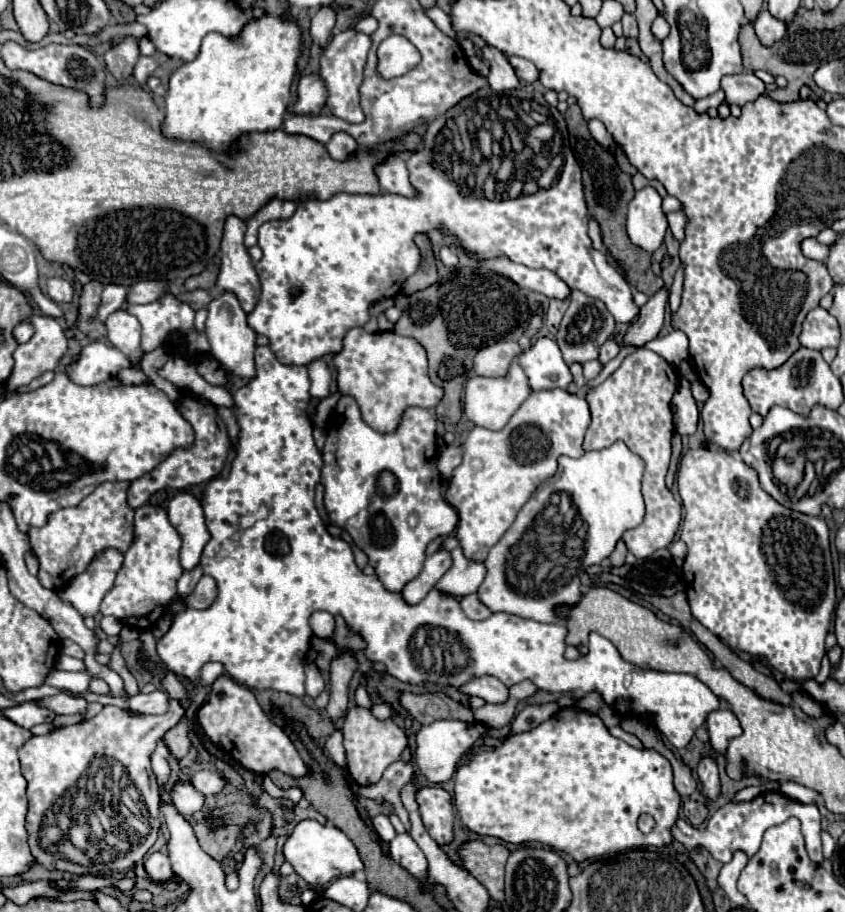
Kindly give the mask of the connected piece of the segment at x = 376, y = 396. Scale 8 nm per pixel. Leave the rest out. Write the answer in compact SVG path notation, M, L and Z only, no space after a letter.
M361 327L351 329L343 339L341 353L333 357L333 365L339 371L339 391L355 397L363 419L381 433L395 431L407 407L431 409L443 397L443 389L429 379L425 349L415 339L401 337L393 331L371 335Z

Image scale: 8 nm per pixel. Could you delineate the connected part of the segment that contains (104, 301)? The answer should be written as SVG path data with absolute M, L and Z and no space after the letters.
M107 285L103 289L103 297L101 297L101 305L97 309L97 315L93 315L93 319L97 319L99 323L105 323L105 319L123 307L123 301L125 301L125 295L127 295L127 289L121 287L121 285Z

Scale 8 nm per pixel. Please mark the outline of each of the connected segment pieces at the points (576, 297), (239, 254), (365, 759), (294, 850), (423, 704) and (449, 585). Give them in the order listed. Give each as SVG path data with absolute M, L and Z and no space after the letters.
M571 291L571 305L559 325L557 331L557 345L563 353L563 359L567 365L573 363L585 363L591 359L599 357L599 347L605 343L605 339L615 331L615 319L609 315L605 303L601 303L599 299L593 299L585 293L579 291Z
M229 217L221 243L221 273L217 279L217 287L221 293L229 291L237 295L241 309L245 313L251 313L261 295L261 285L247 247L243 245L243 235L245 221Z
M353 707L347 711L343 721L343 745L347 751L347 771L357 785L373 785L381 779L383 771L397 759L401 759L407 747L407 737L403 729L393 719L377 719L371 709Z
M311 819L295 825L293 833L289 835L283 847L283 855L293 865L295 873L299 873L313 887L325 887L327 883L331 883L341 875L353 875L363 869L363 863L359 859L355 845L343 831L339 831L331 823L319 825L317 821L311 821Z
M401 691L399 703L421 725L429 725L429 723L433 723L437 719L459 719L459 721L467 721L467 723L475 721L471 707L453 701L445 693L415 695L415 693Z
M455 547L451 551L451 559L453 559L451 569L437 581L435 589L445 595L453 595L457 599L475 593L485 579L483 563L475 563L475 561L465 559L463 551L459 547Z

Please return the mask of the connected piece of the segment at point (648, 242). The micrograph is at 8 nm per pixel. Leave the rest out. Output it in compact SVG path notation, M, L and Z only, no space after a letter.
M643 187L635 191L629 201L627 233L629 239L647 251L659 249L667 231L667 217L661 209L661 195L653 187Z

